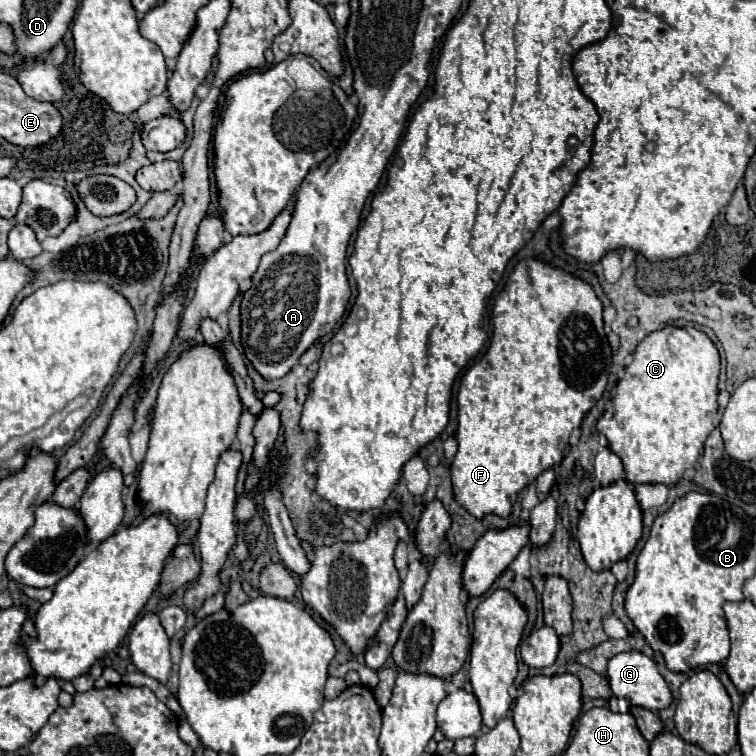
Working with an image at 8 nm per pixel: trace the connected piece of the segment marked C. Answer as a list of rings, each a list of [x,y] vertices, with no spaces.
[[[667,326],[651,332],[635,350],[633,362],[617,384],[617,394],[606,403],[605,414],[597,422],[599,434],[609,442],[609,450],[623,462],[629,484],[677,484],[685,470],[693,468],[705,438],[717,426],[717,376],[719,352],[707,334],[697,328]]]

